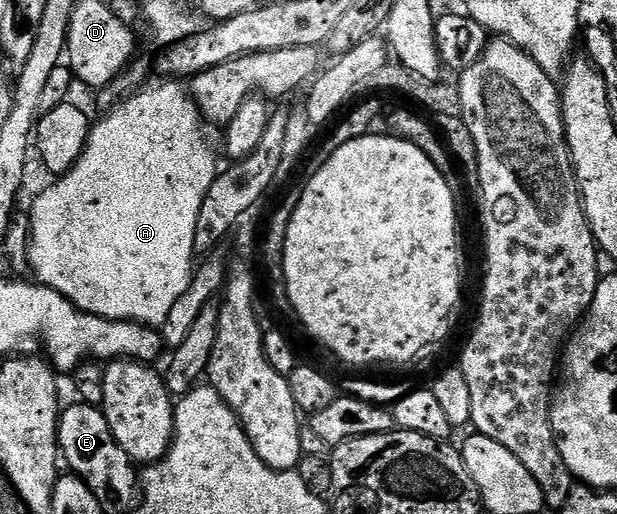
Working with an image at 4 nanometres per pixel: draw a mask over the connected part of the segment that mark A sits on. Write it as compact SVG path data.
M174 78L167 79L165 82L158 82L155 88L151 86L143 87L141 92L134 93L133 96L127 96L123 99L122 103L111 108L102 116L103 120L93 125L90 130L90 137L86 143L86 149L83 150L82 156L76 162L76 166L71 172L67 172L65 176L57 177L53 181L54 185L51 188L46 188L38 197L34 200L34 205L30 208L28 213L28 219L30 221L30 251L28 253L28 268L32 273L34 271L33 279L39 284L46 285L47 288L56 290L66 300L70 300L74 303L74 306L82 312L87 312L93 316L99 316L105 320L135 320L138 324L146 324L149 328L158 328L164 322L164 318L168 318L168 313L172 311L172 306L176 306L176 298L180 298L180 294L184 294L184 290L188 290L190 280L194 276L194 269L196 267L196 253L194 250L194 242L196 236L196 214L200 214L200 206L202 205L202 199L204 194L208 194L208 186L212 186L212 182L217 178L220 171L220 163L218 164L218 156L214 153L214 148L210 145L210 140L206 137L206 132L202 129L204 125L204 117L201 112L198 111L198 105L194 103L193 95L189 91L186 92L181 88L179 81Z

